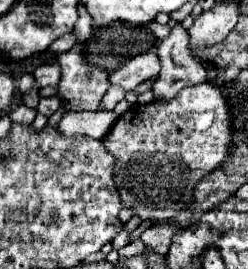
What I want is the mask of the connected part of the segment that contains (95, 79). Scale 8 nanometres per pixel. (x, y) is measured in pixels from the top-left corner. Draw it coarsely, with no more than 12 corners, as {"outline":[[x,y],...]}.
{"outline":[[86,42],[58,54],[60,100],[96,111],[110,74],[86,60]]}

